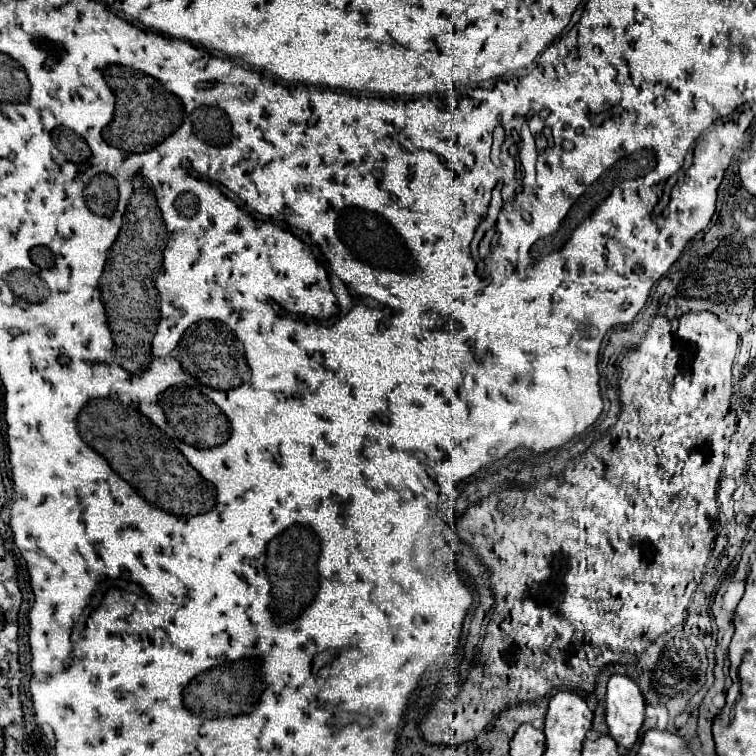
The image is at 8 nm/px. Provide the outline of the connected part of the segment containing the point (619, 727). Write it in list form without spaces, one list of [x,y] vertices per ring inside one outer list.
[[[613,674],[607,684],[609,734],[621,748],[627,750],[637,742],[643,720],[645,720],[645,700],[639,686],[623,674]]]

